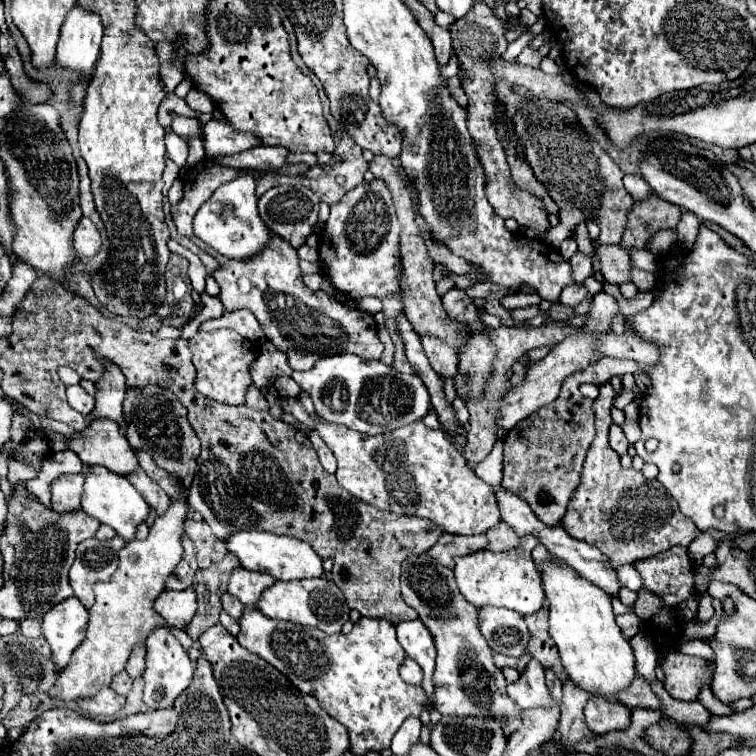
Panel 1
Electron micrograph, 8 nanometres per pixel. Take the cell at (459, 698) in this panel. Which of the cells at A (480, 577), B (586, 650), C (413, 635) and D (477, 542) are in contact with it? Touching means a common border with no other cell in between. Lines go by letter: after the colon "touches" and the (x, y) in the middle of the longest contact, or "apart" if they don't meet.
A: touches (462, 593)
B: apart
C: touches (435, 651)
D: touches (437, 562)

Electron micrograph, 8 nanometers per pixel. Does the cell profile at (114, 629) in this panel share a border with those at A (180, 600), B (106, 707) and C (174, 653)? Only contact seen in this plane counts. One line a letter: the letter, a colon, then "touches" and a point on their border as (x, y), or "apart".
A: touches (156, 611)
B: touches (92, 697)
C: touches (151, 630)

